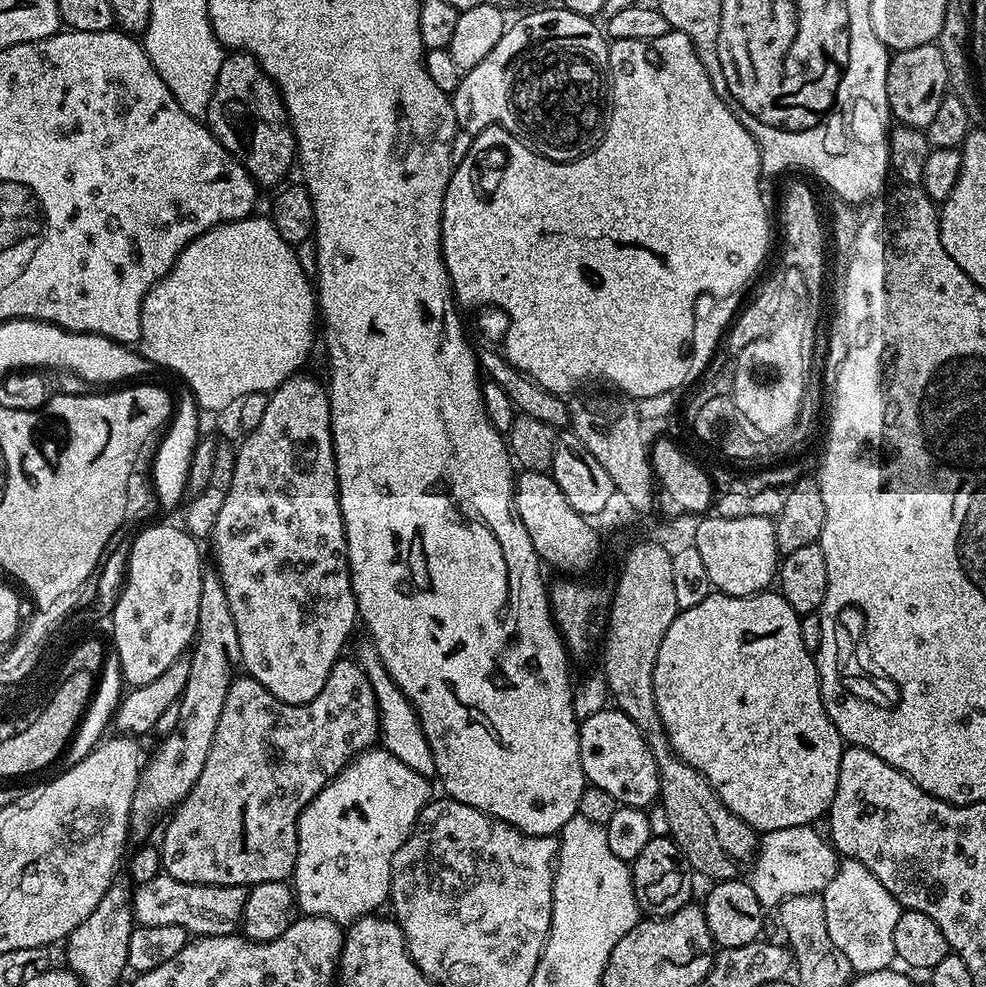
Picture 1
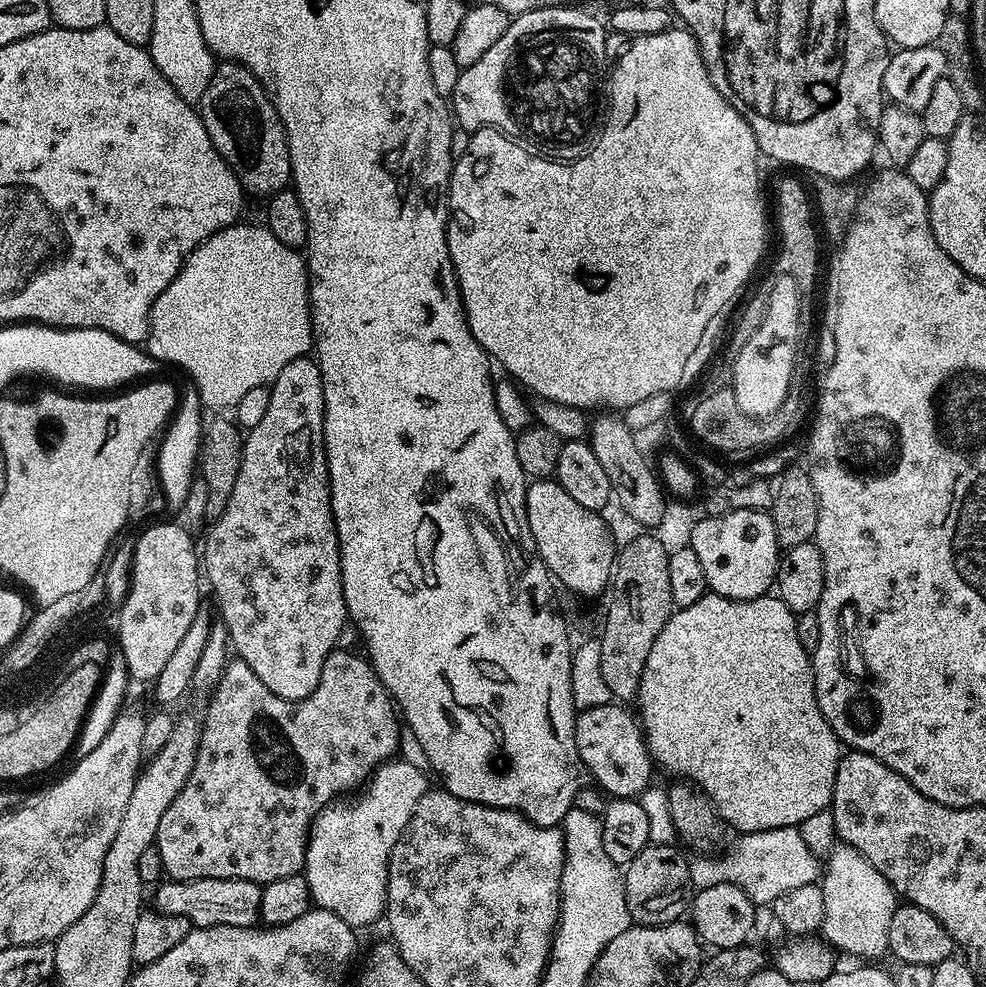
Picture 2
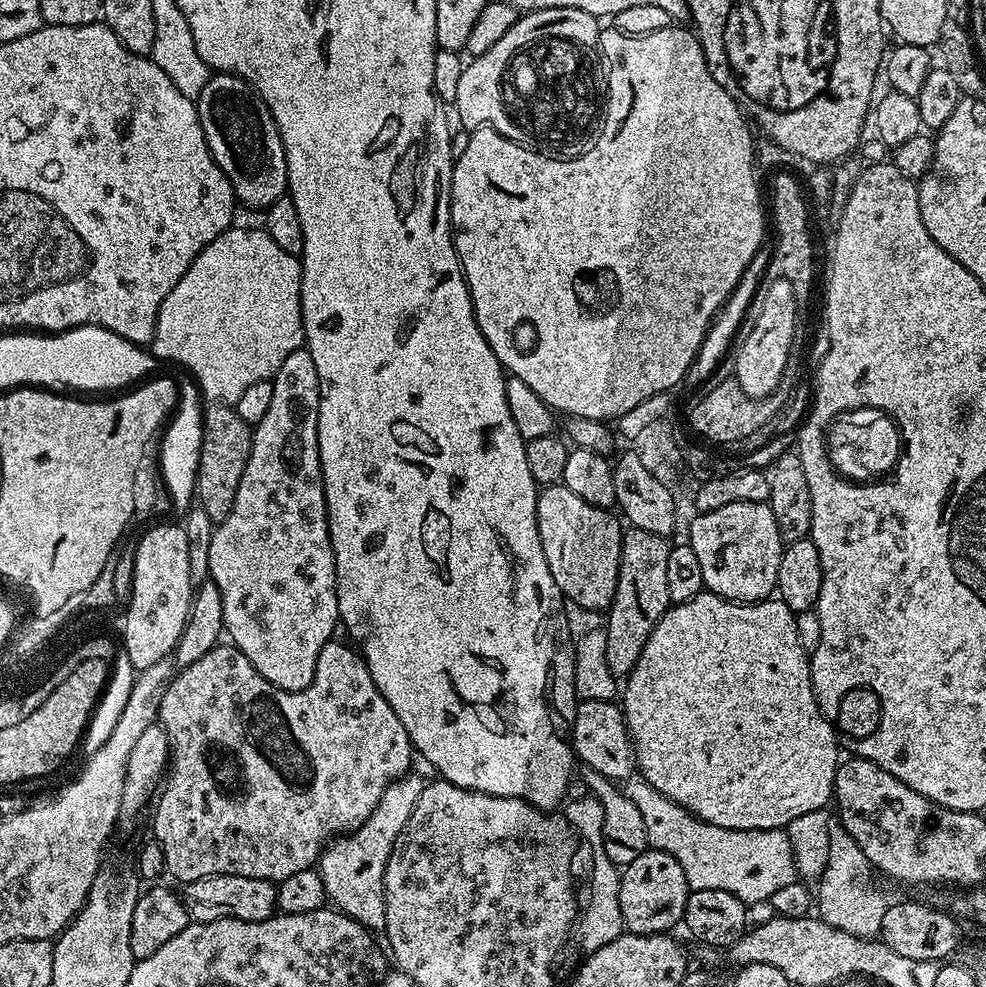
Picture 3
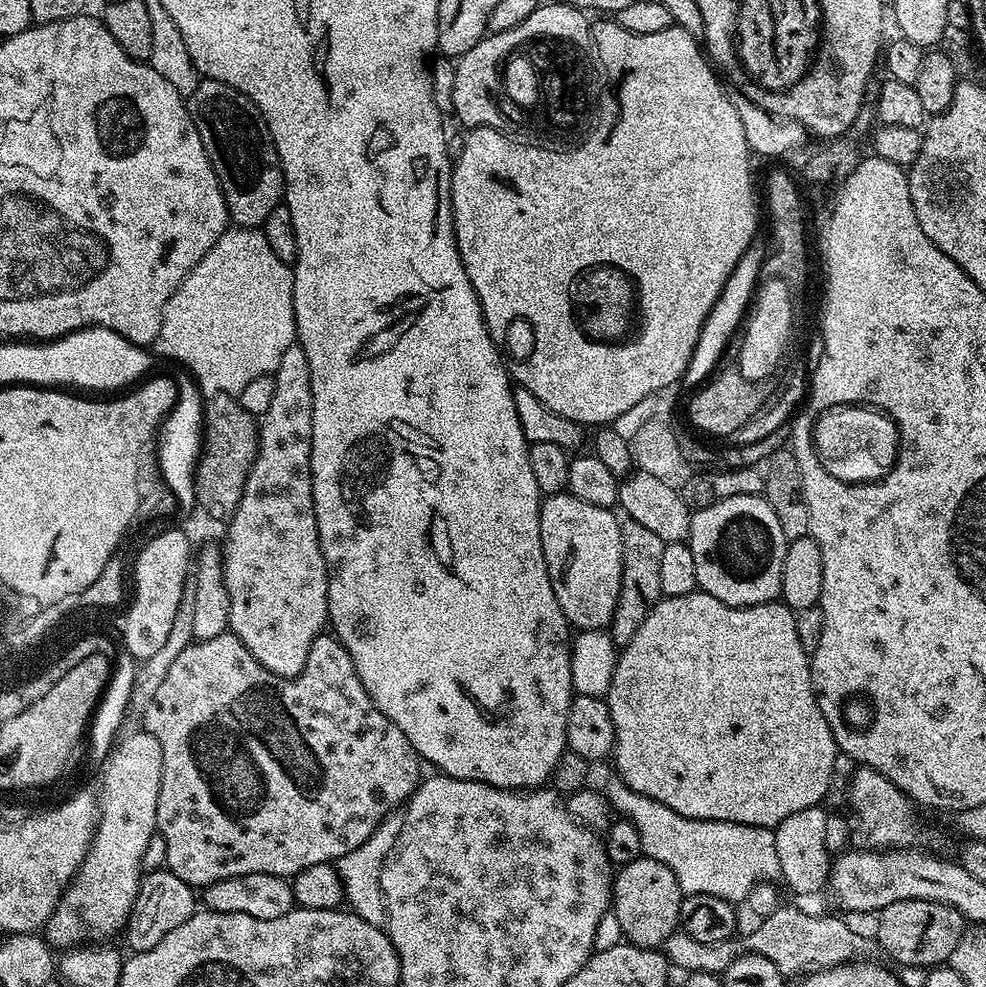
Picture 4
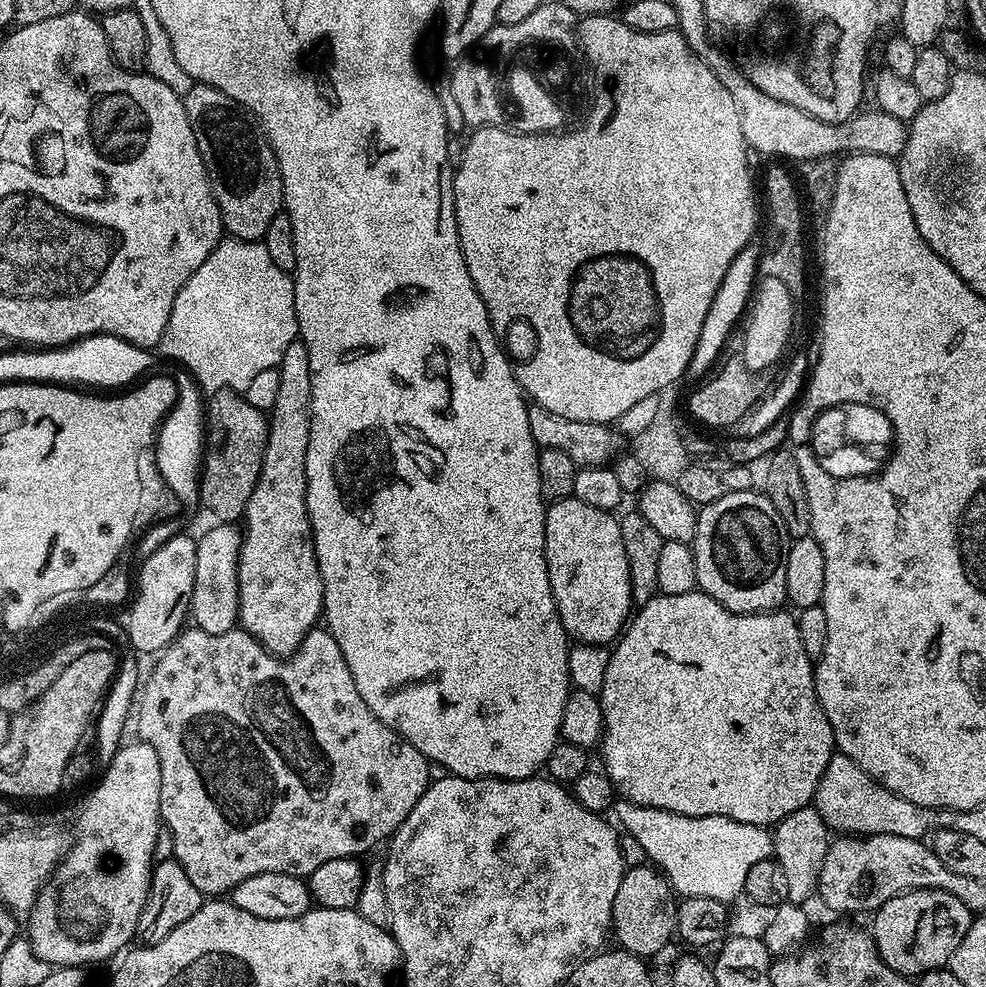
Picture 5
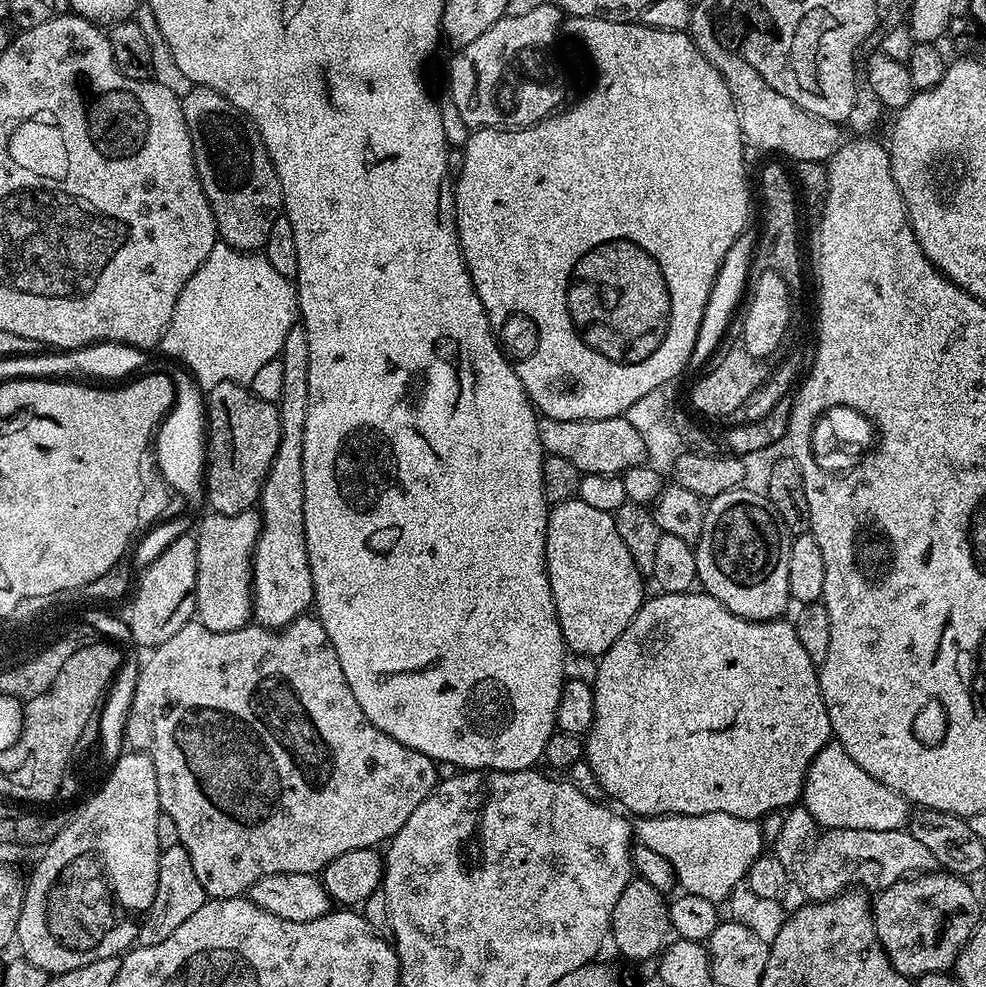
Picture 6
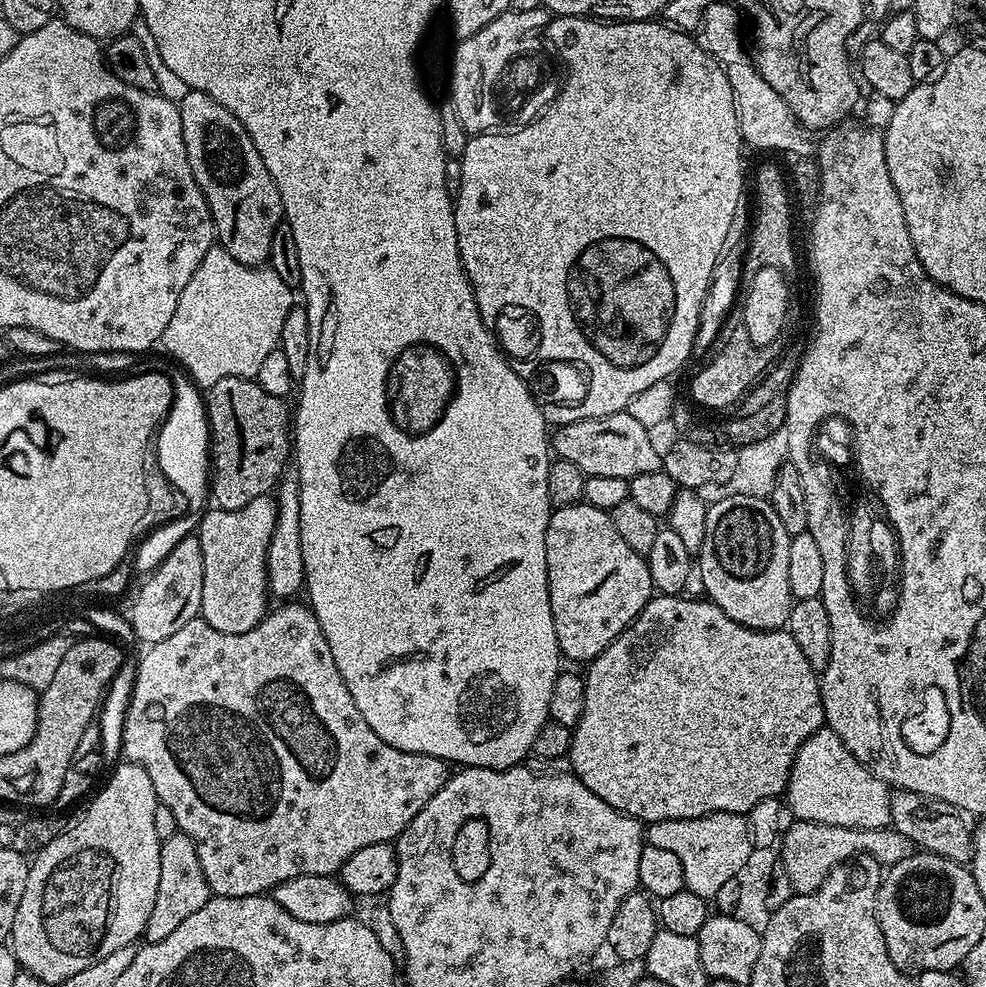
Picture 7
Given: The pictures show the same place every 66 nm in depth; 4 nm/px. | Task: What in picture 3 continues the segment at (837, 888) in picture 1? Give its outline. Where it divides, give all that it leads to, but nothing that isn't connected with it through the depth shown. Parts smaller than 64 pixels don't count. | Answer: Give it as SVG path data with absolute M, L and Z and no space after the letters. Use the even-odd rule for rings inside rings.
M832 816L828 822L828 858L823 872L818 877L814 896L819 918L832 927L858 937L877 937L888 900L876 890L865 890L863 883L868 872L870 873L868 859L854 838L847 833L840 818Z

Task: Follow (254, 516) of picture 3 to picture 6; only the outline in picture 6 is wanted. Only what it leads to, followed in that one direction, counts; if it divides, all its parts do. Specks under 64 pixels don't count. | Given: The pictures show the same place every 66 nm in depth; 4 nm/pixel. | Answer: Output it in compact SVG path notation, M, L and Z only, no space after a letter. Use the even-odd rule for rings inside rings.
M302 326L294 327L286 334L279 357L282 362L282 398L280 409L280 441L278 454L268 471L266 482L260 491L258 511L260 533L252 555L252 615L257 625L279 630L305 615L314 604L314 582L310 574L310 558L306 554L306 526L304 525L304 479L302 478L302 434L306 434L306 414L310 398L310 342Z

